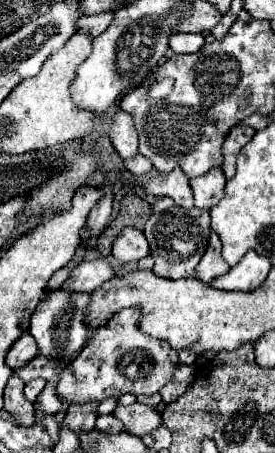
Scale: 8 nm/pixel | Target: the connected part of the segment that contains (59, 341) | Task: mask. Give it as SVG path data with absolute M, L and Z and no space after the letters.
M62 289L50 291L48 297L42 299L42 303L36 307L32 321L30 321L30 333L38 343L40 355L52 357L54 361L60 361L62 367L66 367L80 353L80 349L86 345L86 337L88 337L88 329L82 321L86 305L88 305L88 293L64 295Z

